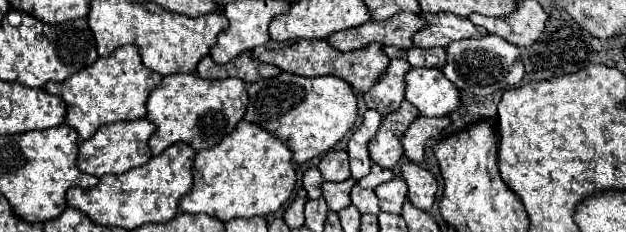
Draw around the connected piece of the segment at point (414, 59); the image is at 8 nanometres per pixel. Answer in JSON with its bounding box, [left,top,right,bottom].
[384,47,446,69]

